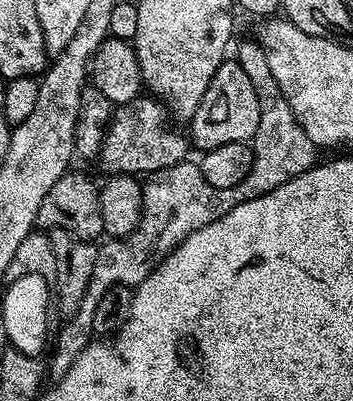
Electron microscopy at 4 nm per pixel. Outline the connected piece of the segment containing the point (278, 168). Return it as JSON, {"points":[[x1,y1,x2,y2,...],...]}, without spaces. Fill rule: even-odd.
{"points":[[250,38,238,48,236,53,238,65,248,74,252,81,252,90,256,90,256,98,260,102,260,126,252,141,254,161,252,170,240,186,217,188,204,178,201,167,197,163,183,162,167,169,158,169,149,173,142,184,142,213,136,230,125,238,106,238,98,244,96,262,92,262,92,278,88,282,88,290,80,302,80,306,69,317,70,320,58,332,58,345,54,348,54,361,48,364,49,371,61,378,76,362,79,354,91,343,94,327,92,314,96,314,96,302,108,294,118,284,137,286,152,274,155,268,166,259,166,255,188,234,208,226,208,222,216,222,228,210,240,206,240,202,248,202,257,196,276,190,276,186,284,186,284,182,292,182,300,174,314,167,316,163,316,145,308,134,304,134,304,126,296,122,296,114,288,106,284,94,276,86,276,78,272,78,272,70,268,70,268,58,264,58,264,50,257,39]]}

